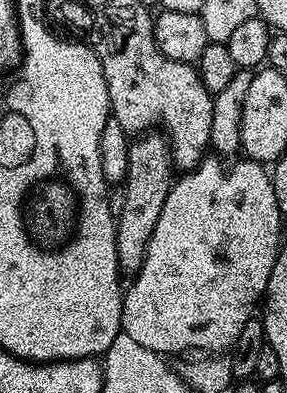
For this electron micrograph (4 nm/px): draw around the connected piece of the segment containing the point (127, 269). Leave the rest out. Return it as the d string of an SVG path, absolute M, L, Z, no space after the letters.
M144 132L129 145L129 168L122 183L123 207L118 207L115 223L114 244L119 261L119 269L124 275L134 276L139 273L145 260L149 236L157 225L157 216L165 205L165 196L169 196L173 181L173 159L170 141L162 133Z

